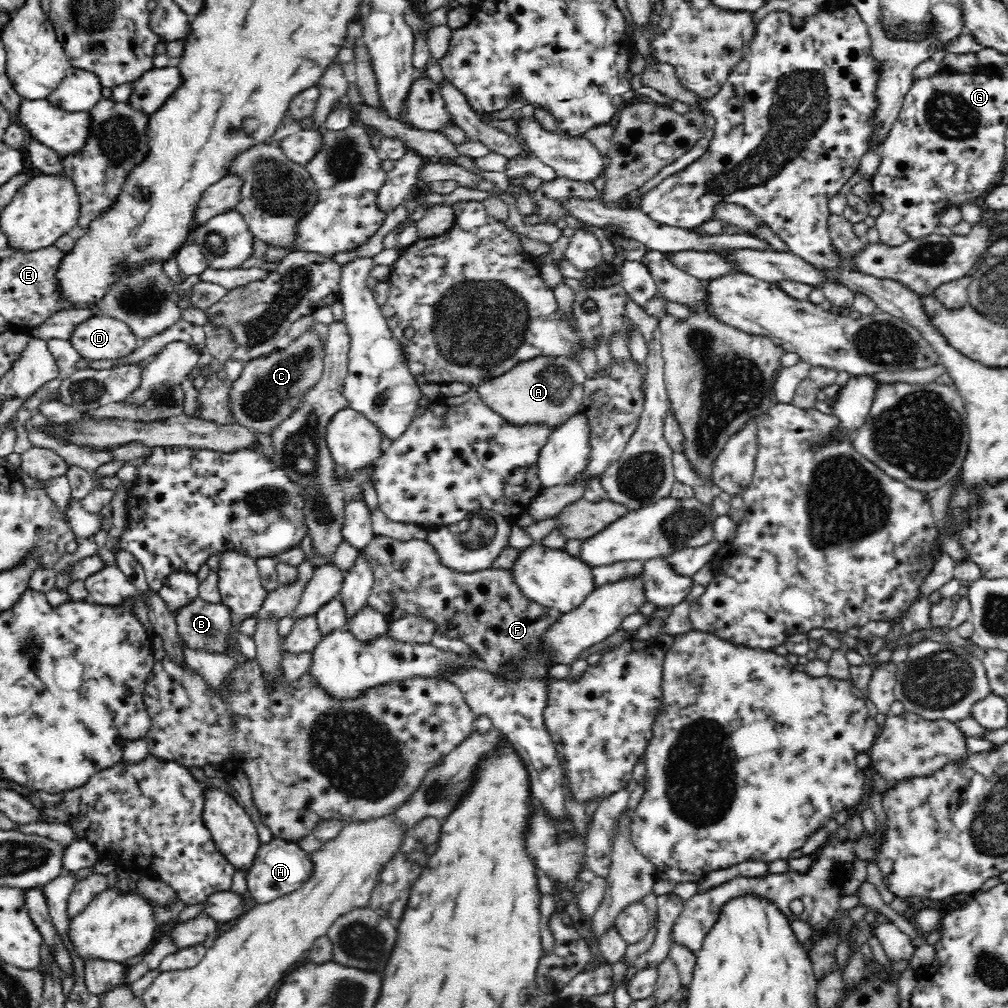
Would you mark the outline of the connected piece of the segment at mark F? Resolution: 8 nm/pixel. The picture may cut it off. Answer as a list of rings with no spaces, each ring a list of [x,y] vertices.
[[[376,535],[371,544],[361,551],[368,561],[374,584],[367,604],[372,610],[382,614],[388,624],[403,619],[408,615],[426,617],[434,623],[434,632],[442,633],[452,639],[471,641],[482,651],[483,665],[492,674],[502,672],[508,668],[508,660],[528,658],[540,646],[542,634],[554,624],[561,615],[557,609],[541,606],[524,597],[518,585],[512,581],[510,570],[490,569],[479,570],[475,573],[464,574],[450,571],[440,563],[438,553],[434,552],[427,540],[408,540],[400,542],[394,538]]]

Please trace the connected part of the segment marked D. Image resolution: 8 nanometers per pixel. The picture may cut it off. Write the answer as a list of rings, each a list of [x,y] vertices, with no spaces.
[[[102,314],[80,322],[68,340],[80,358],[91,361],[128,356],[141,342],[126,323]]]

